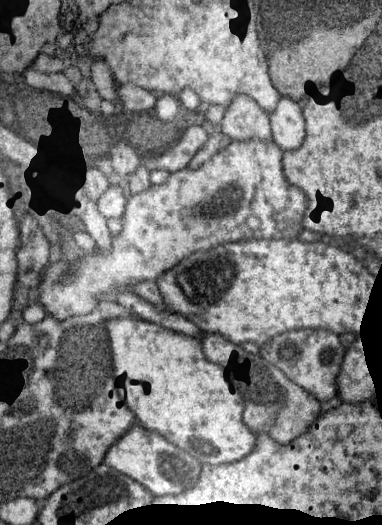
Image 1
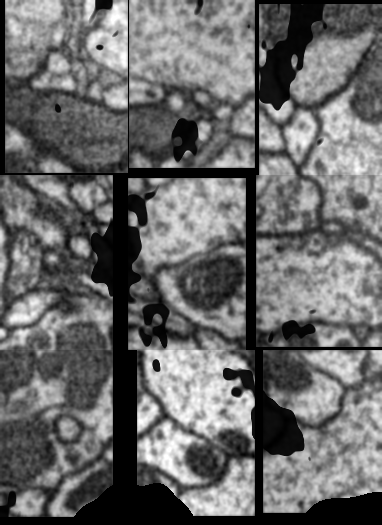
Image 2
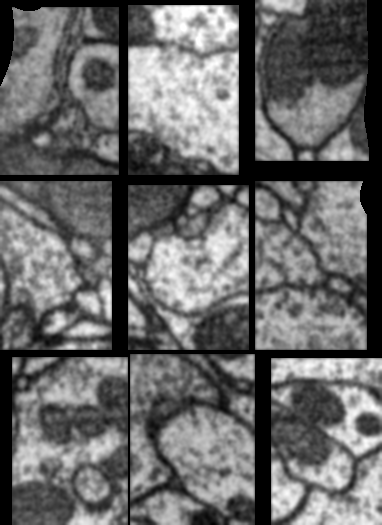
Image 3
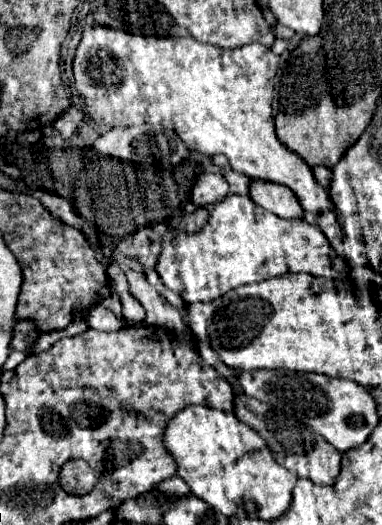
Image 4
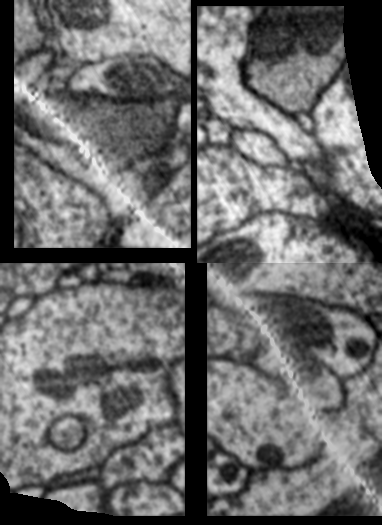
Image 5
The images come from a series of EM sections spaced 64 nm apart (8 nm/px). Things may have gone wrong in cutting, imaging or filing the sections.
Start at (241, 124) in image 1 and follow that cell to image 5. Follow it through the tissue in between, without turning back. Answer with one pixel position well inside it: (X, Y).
(256, 147)

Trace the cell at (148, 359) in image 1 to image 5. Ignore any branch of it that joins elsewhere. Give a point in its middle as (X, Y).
(242, 410)

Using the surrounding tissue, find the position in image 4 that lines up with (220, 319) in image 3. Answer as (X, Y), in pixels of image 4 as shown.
(226, 310)

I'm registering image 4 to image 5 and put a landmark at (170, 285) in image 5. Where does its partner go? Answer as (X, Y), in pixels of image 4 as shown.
(182, 335)

